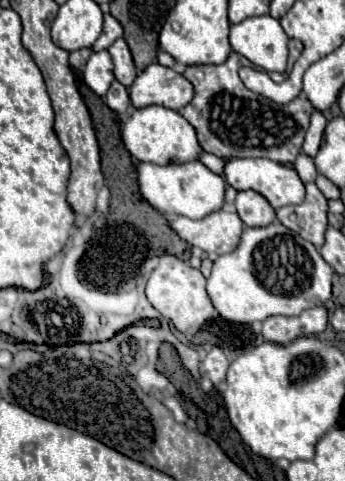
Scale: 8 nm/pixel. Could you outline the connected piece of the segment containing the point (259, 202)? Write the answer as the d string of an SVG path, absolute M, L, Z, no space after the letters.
M253 190L239 192L237 200L235 200L235 208L237 208L237 214L241 216L241 220L245 222L245 226L251 226L251 228L261 228L261 226L273 224L277 220L275 210L269 206L269 202Z

